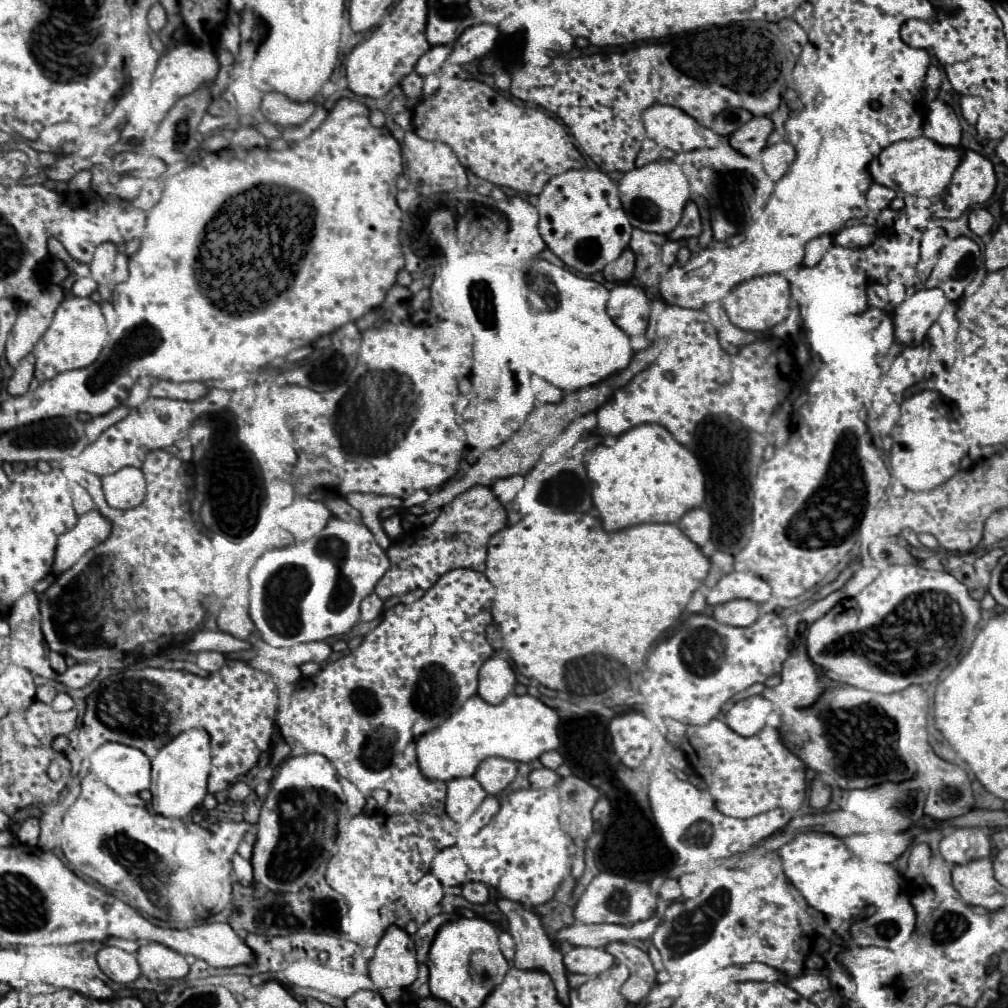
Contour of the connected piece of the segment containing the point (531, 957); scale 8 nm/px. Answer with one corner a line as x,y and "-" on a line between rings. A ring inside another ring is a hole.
498,899
498,907
500,911
506,915
508,925
510,925
510,933
516,941
516,957
514,957
514,965
518,969
542,969
548,971
556,991
558,991
558,999
568,1005
568,979
566,979
566,967
562,961
562,951
560,947
546,935
544,927
542,927
542,919
540,915
536,915
532,909
526,909
522,903
512,903
510,899

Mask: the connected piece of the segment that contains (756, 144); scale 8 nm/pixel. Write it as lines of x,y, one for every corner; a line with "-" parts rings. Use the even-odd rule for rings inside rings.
752,117
748,123
738,127
728,137
730,147
740,151
746,157
754,157
764,149
766,139
772,133
772,129
774,129
774,125
772,125
772,121
768,117

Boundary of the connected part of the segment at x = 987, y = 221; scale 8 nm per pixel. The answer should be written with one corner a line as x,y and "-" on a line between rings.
974,209
974,211
970,211
970,229
976,235
982,237
982,235
990,233
992,225
994,225
994,217
986,209

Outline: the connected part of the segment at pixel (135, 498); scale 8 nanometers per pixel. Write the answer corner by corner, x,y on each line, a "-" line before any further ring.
122,467
120,471
102,477
106,501
114,509
132,509
146,495
146,481
138,467

